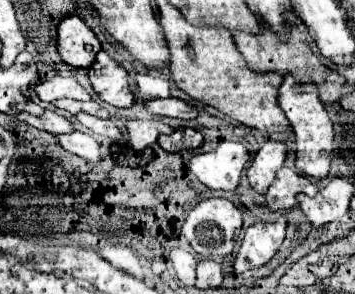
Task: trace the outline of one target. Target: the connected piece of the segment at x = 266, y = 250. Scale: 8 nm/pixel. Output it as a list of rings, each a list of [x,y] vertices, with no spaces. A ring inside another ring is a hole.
[[[279,217],[277,221],[255,221],[241,241],[237,251],[233,269],[235,273],[243,273],[249,269],[257,269],[265,265],[281,247],[285,239],[287,219]]]

